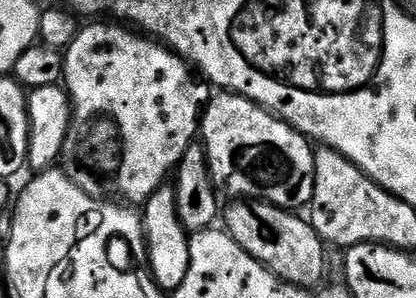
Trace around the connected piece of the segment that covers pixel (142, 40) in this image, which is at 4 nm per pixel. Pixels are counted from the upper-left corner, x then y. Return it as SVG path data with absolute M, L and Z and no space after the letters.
M85 24L74 43L63 50L62 85L72 98L72 122L66 135L63 156L72 160L73 174L82 172L84 165L89 165L94 172L112 177L125 202L143 203L169 180L182 155L186 155L186 147L197 140L202 114L214 96L214 89L167 44L141 35L123 24L108 24L112 25Z

